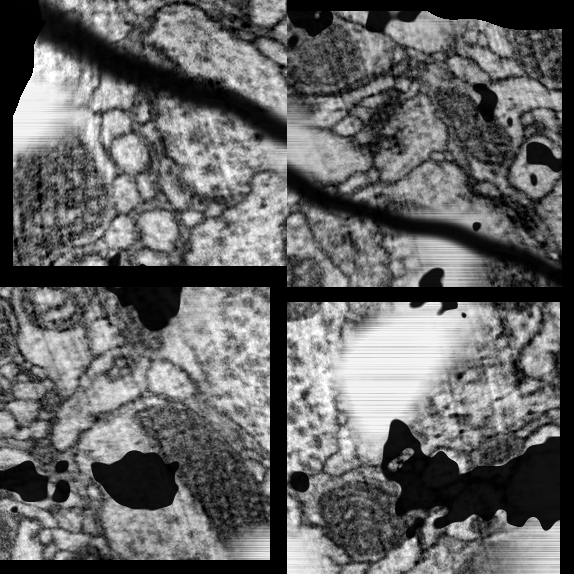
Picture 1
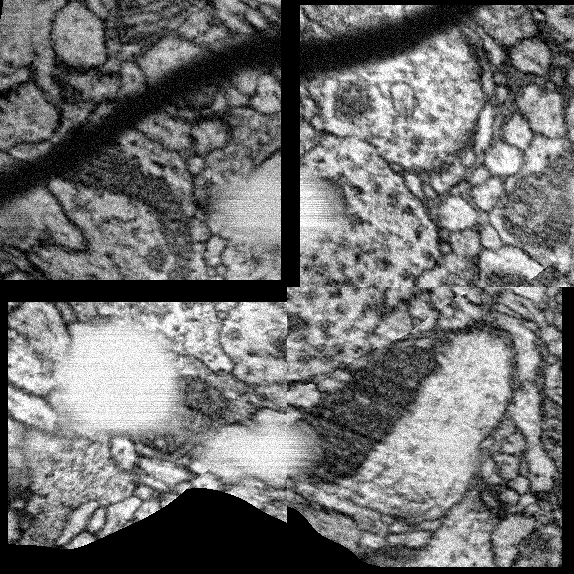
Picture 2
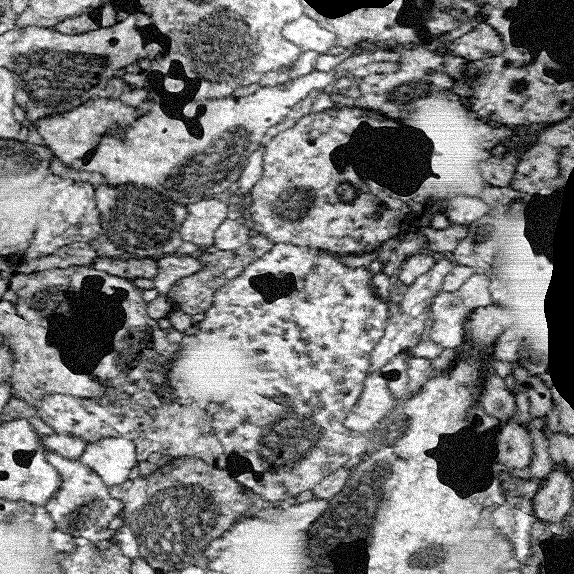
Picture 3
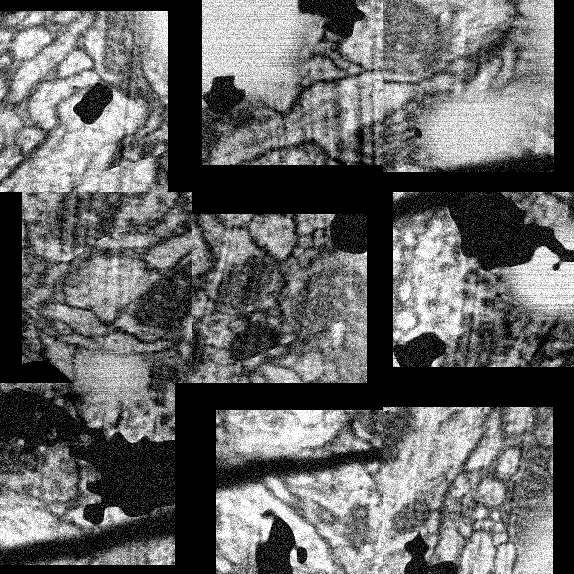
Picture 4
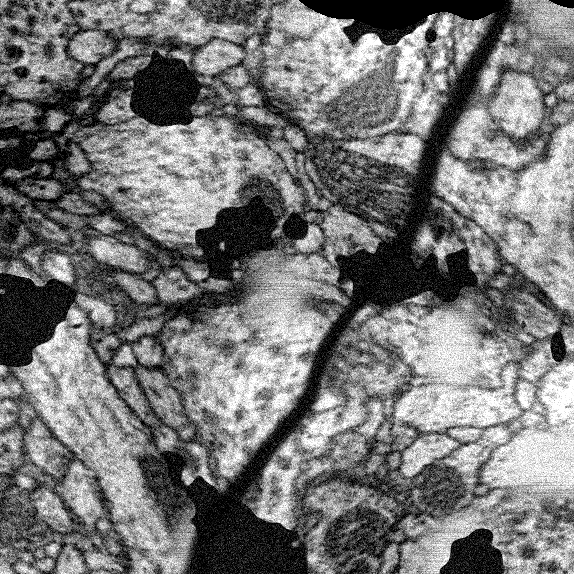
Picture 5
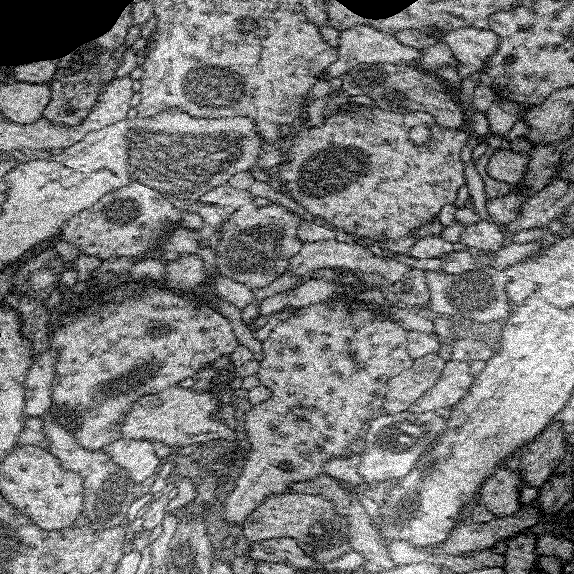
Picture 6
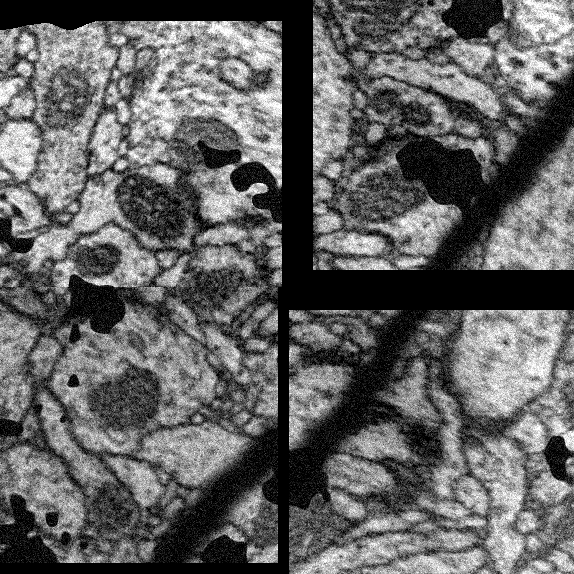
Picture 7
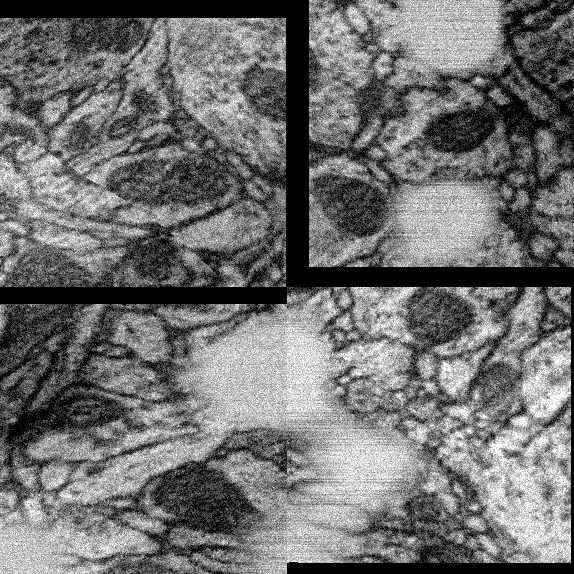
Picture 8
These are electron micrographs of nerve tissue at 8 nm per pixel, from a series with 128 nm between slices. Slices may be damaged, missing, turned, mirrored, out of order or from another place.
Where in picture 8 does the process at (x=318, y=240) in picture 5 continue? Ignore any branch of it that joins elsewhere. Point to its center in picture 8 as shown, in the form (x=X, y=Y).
(x=246, y=224)

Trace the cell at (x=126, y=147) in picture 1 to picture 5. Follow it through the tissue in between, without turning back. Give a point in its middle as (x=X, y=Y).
(x=50, y=190)

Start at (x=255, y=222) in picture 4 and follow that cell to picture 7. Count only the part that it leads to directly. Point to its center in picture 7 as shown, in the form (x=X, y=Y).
(x=142, y=480)

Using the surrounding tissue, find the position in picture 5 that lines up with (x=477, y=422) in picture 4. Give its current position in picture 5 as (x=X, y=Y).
(x=81, y=461)

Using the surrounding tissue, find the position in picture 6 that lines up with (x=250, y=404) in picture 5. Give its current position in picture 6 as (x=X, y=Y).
(x=332, y=390)

